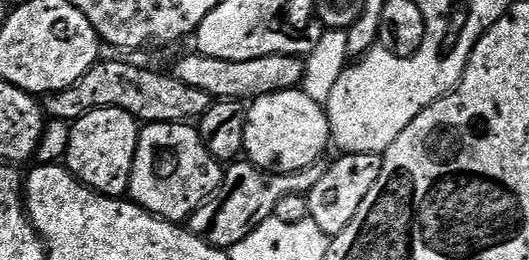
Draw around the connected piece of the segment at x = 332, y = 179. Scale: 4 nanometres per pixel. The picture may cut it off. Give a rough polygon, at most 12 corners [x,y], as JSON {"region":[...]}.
{"region":[[344,153],[310,189],[308,218],[329,237],[382,173],[376,153]]}

